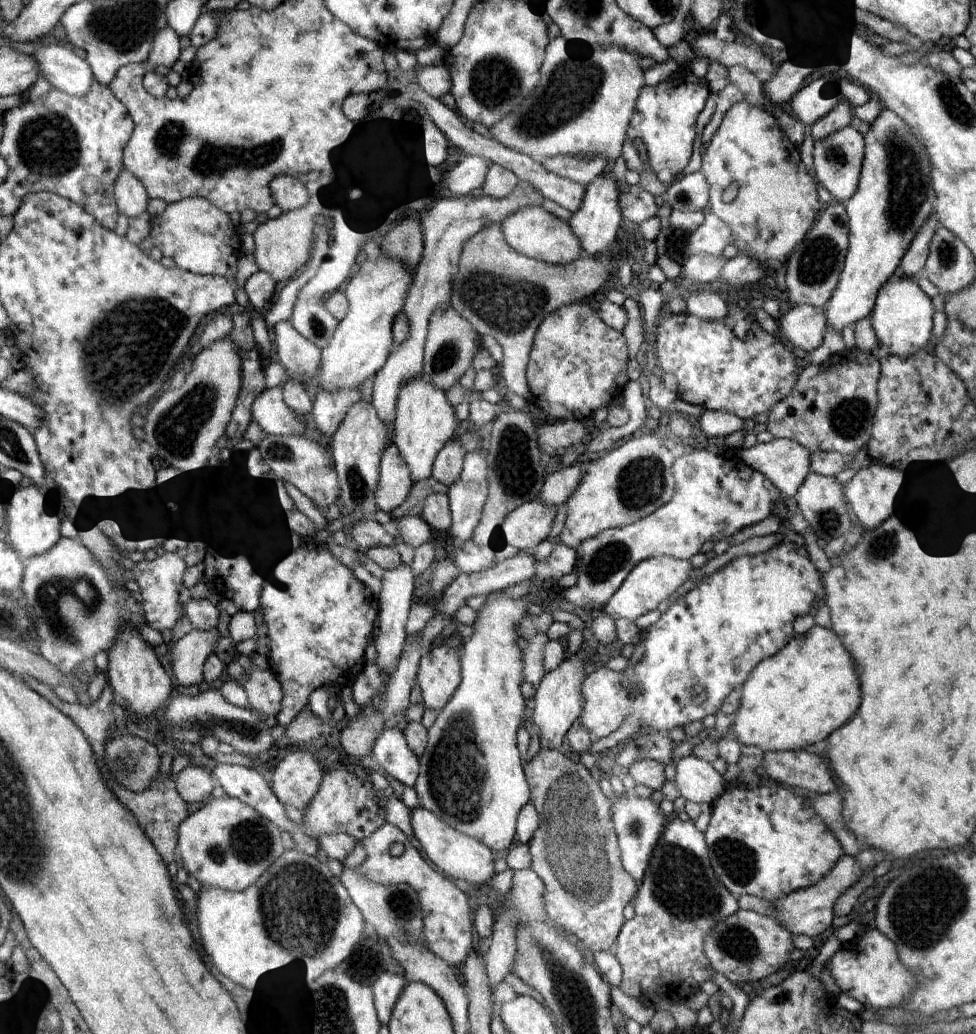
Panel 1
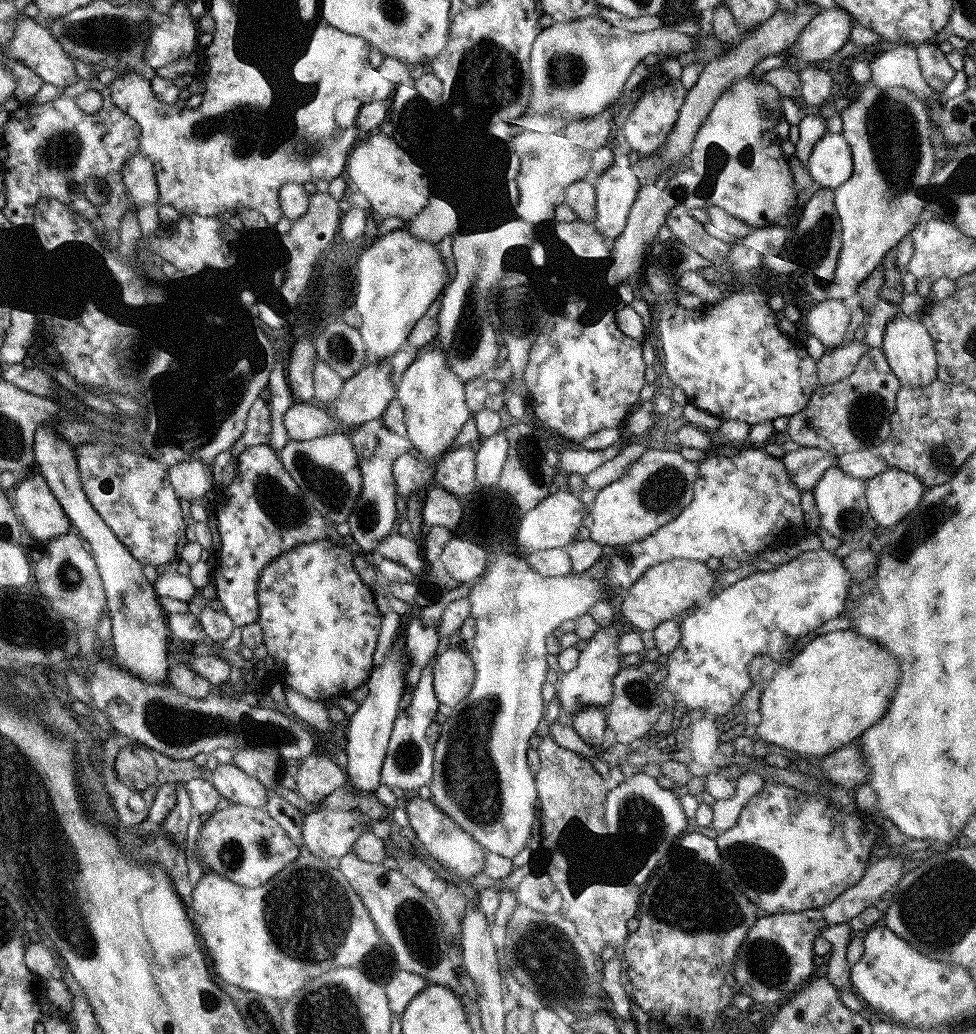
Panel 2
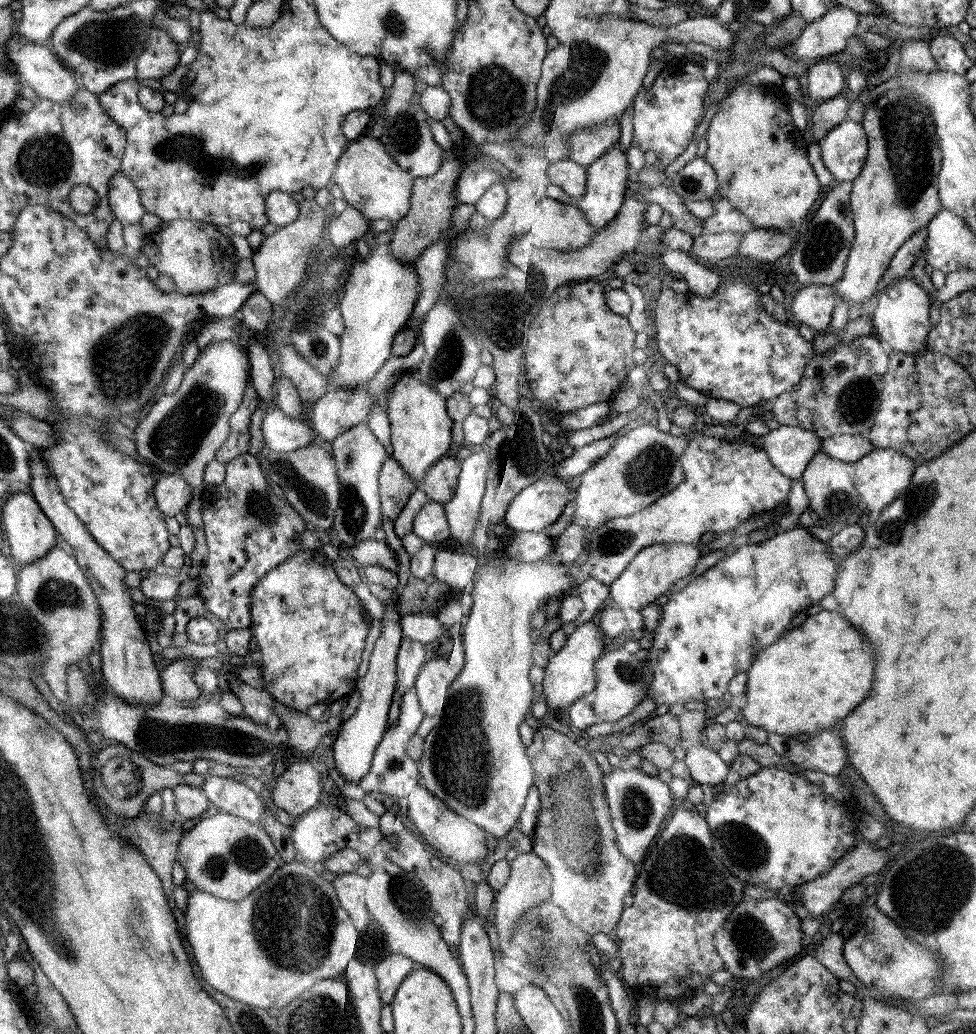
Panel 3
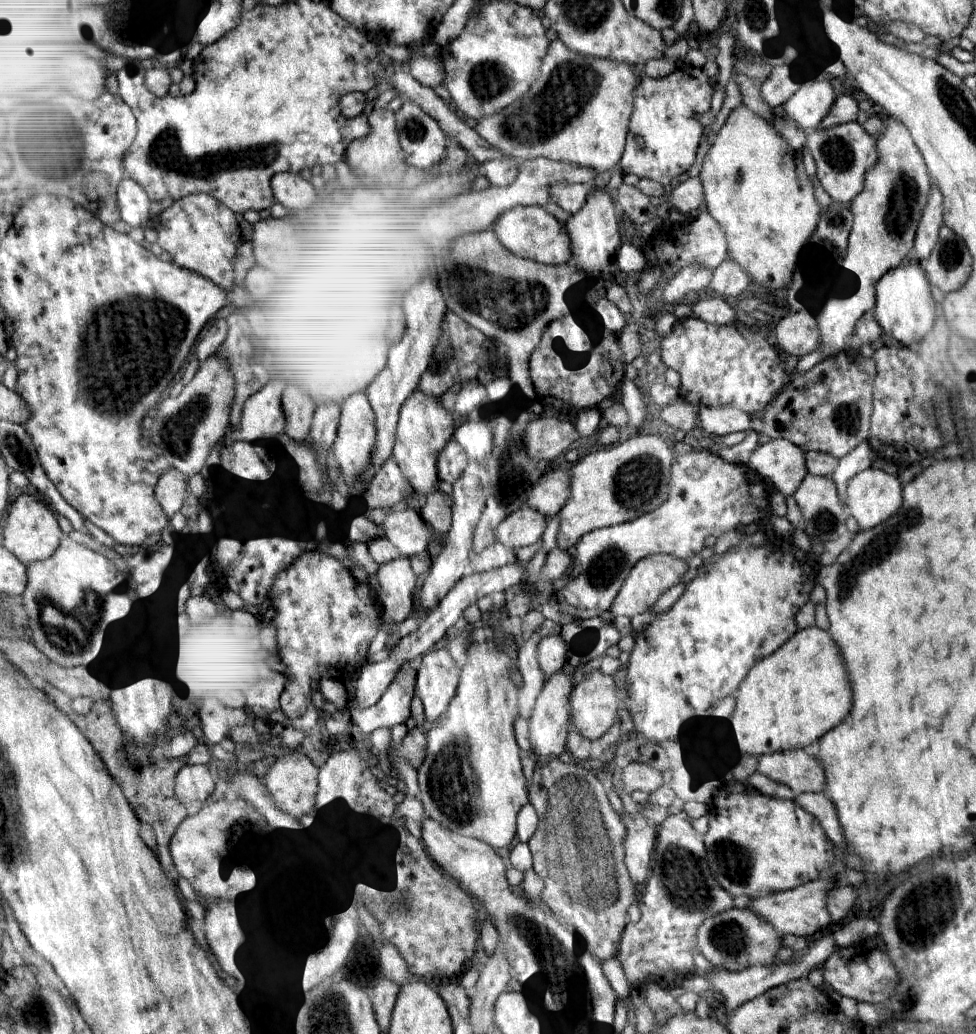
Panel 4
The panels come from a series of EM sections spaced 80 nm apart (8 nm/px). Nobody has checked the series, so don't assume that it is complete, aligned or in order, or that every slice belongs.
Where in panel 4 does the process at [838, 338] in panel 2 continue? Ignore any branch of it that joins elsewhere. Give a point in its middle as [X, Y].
[797, 336]

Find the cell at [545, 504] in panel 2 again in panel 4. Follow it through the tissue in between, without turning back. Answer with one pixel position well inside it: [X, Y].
[525, 527]

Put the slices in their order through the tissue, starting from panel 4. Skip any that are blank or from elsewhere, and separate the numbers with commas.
4, 1, 3, 2

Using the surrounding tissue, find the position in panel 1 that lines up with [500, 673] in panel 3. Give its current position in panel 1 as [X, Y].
[497, 687]

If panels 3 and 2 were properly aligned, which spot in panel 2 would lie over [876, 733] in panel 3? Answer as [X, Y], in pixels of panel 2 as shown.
[885, 752]

